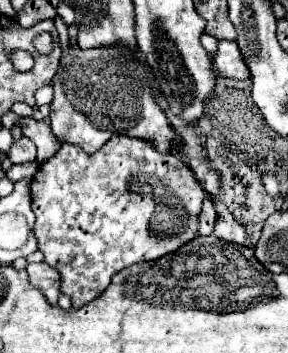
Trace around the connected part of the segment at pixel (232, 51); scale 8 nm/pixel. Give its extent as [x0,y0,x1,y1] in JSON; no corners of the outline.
[214,40,250,80]

